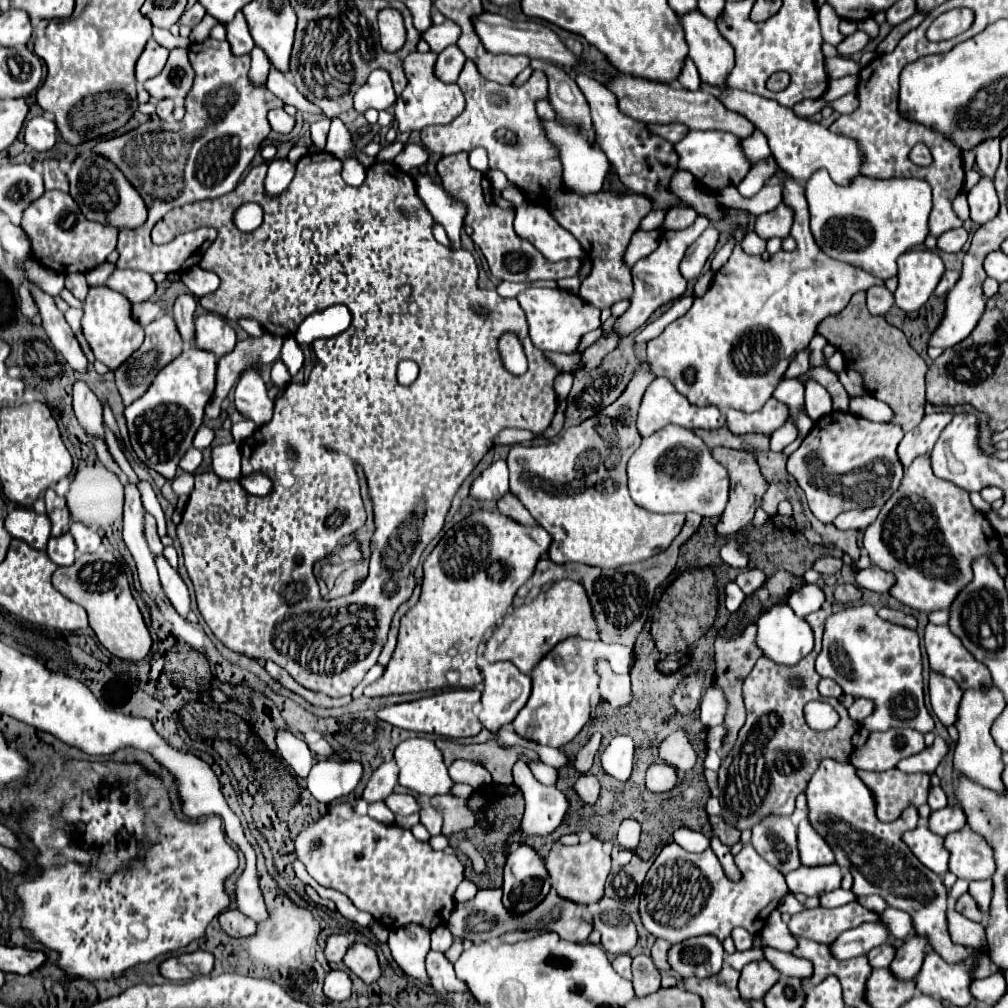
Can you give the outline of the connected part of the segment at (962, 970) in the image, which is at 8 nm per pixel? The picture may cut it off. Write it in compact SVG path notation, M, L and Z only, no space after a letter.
M928 951L920 967L920 973L914 977L914 985L920 993L930 995L932 999L948 1001L954 1007L966 1007L972 1001L972 995L968 991L970 965L970 961L950 965L938 953Z

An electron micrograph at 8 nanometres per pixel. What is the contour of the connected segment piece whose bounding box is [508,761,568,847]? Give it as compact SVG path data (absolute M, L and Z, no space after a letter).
M518 761L512 771L514 785L518 785L526 799L526 811L520 825L520 833L514 833L508 841L518 847L528 835L548 835L564 819L568 811L568 799L556 787L542 785L523 761Z

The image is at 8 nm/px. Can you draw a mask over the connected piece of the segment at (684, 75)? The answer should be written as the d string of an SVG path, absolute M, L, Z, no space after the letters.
M686 59L686 65L684 65L678 81L680 81L682 87L688 87L690 91L700 89L700 75L698 75L698 71L696 71L696 67L694 67L694 63L690 59Z

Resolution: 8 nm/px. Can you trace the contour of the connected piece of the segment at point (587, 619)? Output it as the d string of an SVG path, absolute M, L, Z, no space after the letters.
M556 581L546 591L540 591L540 595L526 605L520 605L512 611L512 615L506 615L502 625L494 629L490 639L486 641L484 659L488 661L512 661L522 673L530 673L534 665L560 641L566 637L580 635L584 639L598 639L596 623L592 619L592 607L588 603L586 591L576 581Z

